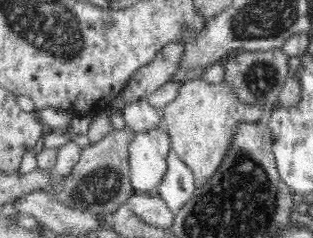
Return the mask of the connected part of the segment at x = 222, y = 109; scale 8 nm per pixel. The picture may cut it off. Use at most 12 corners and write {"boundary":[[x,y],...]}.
{"boundary":[[225,81],[196,87],[162,110],[171,147],[204,185],[238,122],[272,107],[244,104]]}

